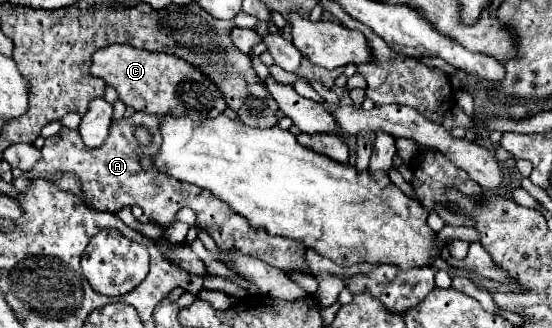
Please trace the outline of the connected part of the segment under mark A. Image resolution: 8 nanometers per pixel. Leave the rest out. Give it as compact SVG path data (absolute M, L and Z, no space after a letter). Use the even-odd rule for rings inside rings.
M134 113L130 119L112 121L108 139L96 149L86 147L82 143L82 137L80 137L78 131L62 127L58 135L48 137L44 141L44 147L40 149L42 151L42 161L38 163L38 167L34 167L28 173L28 177L36 179L36 177L50 177L50 175L54 177L54 175L62 175L62 173L74 173L74 175L80 177L86 203L90 203L92 209L118 213L126 205L140 205L144 215L152 223L162 225L162 227L170 225L174 221L176 213L182 207L190 207L196 213L194 227L206 231L222 251L234 249L234 251L258 257L260 261L264 261L272 267L278 267L282 271L312 275L312 271L310 271L310 267L306 265L306 259L304 259L306 245L302 245L300 241L286 239L286 237L272 237L262 227L252 227L242 215L234 213L224 201L214 197L210 191L200 189L192 183L176 181L170 175L160 173L154 165L148 171L142 169L140 155L144 153L148 157L154 157L160 151L162 135L160 135L160 125L158 123L160 123L160 117L146 115L146 113ZM140 125L148 127L152 131L154 141L152 141L150 147L142 147L134 139L134 129L140 127Z

